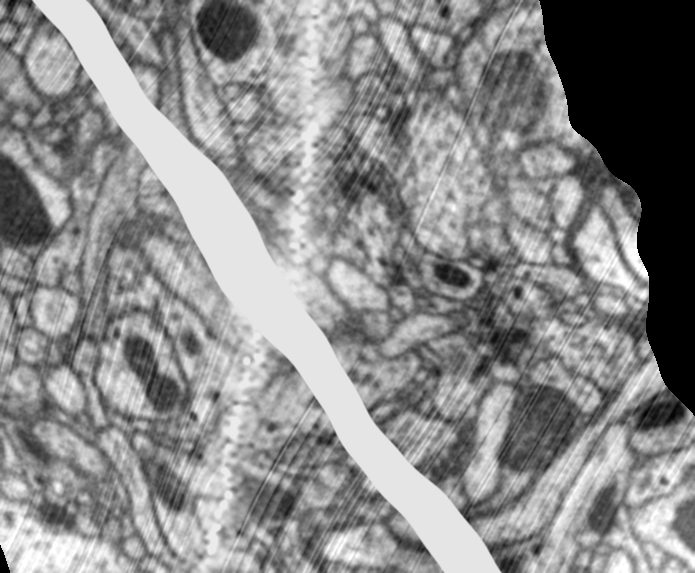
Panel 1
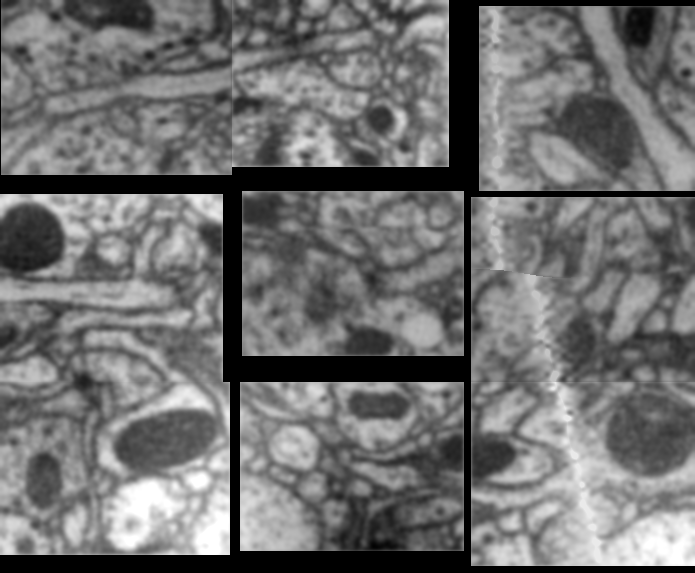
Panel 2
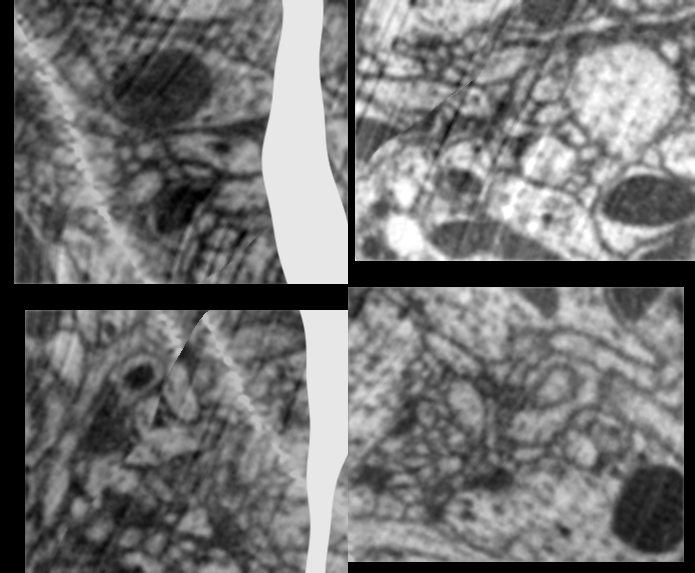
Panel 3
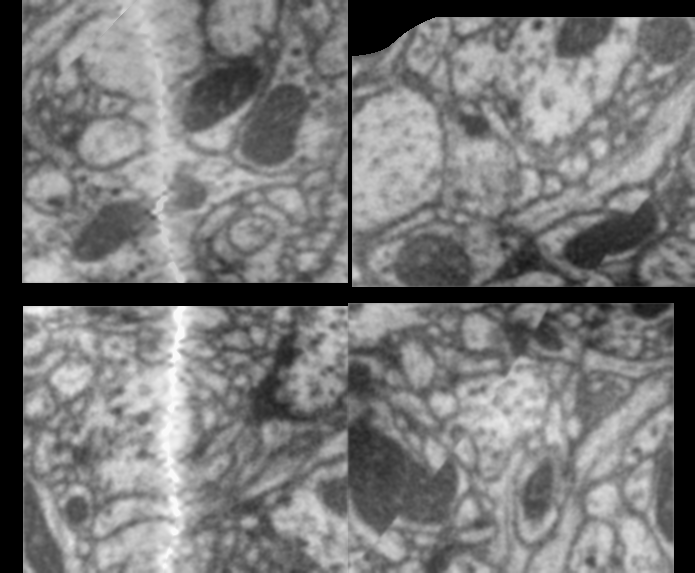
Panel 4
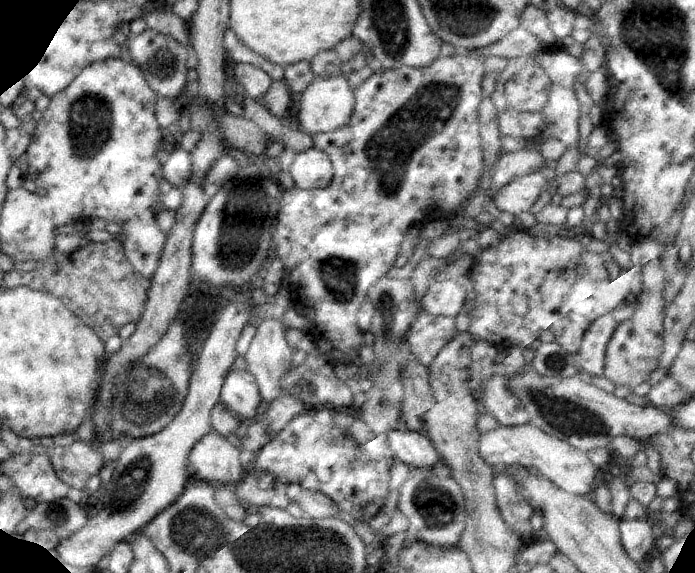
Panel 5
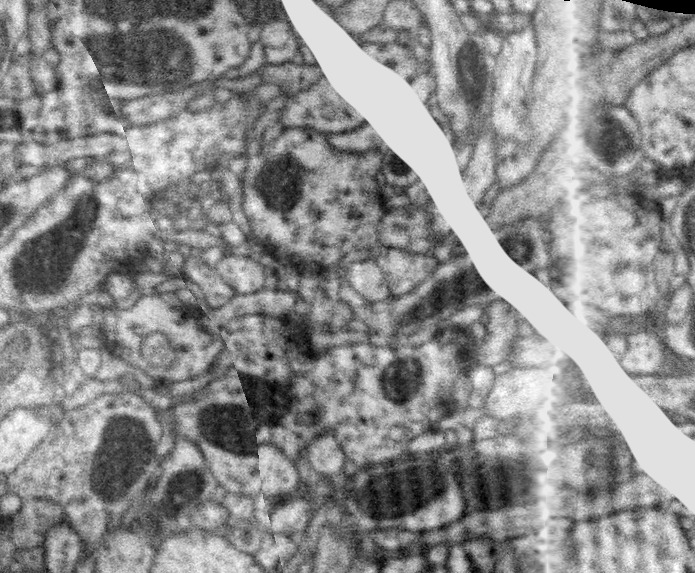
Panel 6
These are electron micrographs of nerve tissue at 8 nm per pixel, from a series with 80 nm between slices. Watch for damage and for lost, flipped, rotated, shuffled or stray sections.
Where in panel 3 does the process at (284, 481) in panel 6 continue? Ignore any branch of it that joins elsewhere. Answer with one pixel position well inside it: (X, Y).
(548, 158)

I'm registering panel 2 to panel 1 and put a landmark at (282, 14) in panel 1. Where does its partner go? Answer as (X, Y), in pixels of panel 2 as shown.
(44, 170)

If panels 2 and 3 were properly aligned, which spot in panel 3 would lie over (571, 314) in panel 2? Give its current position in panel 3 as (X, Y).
(169, 232)

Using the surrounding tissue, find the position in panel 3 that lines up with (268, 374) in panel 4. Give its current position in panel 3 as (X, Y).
(448, 480)

